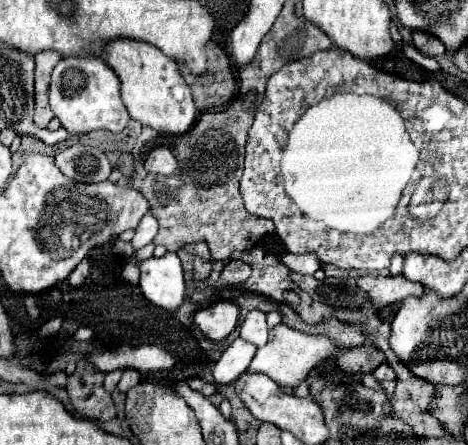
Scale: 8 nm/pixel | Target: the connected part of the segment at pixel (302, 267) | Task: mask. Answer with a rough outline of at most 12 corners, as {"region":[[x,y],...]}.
{"region":[[283,255],[281,261],[301,275],[321,269],[317,255]]}

